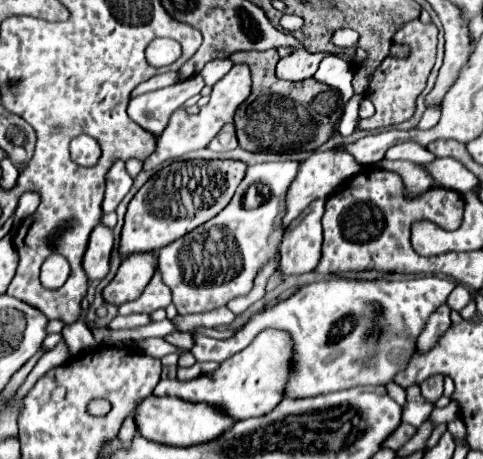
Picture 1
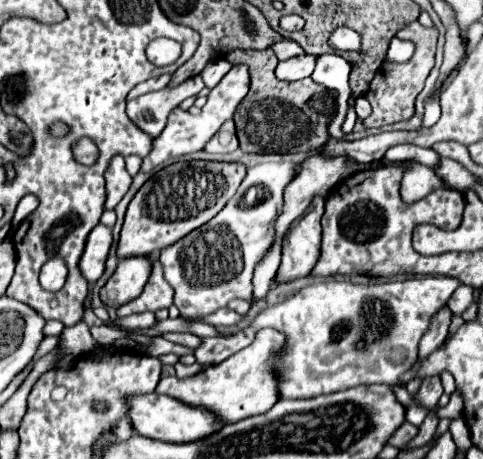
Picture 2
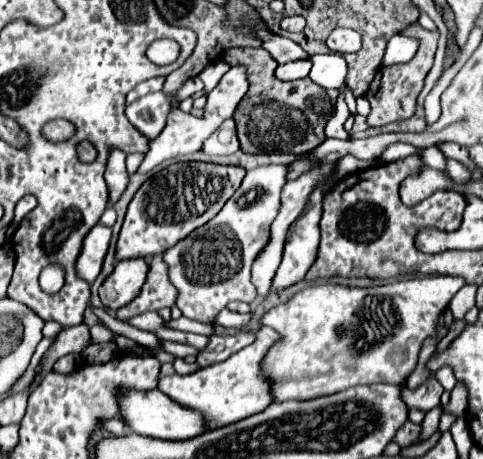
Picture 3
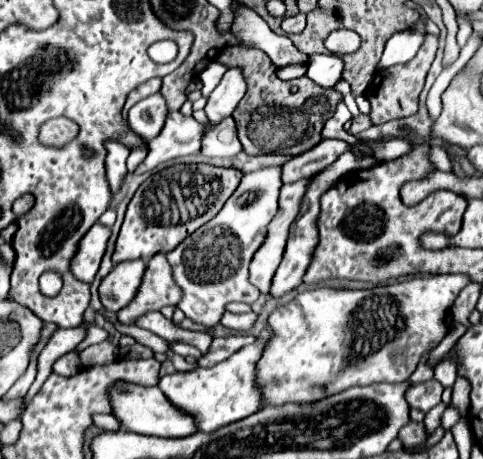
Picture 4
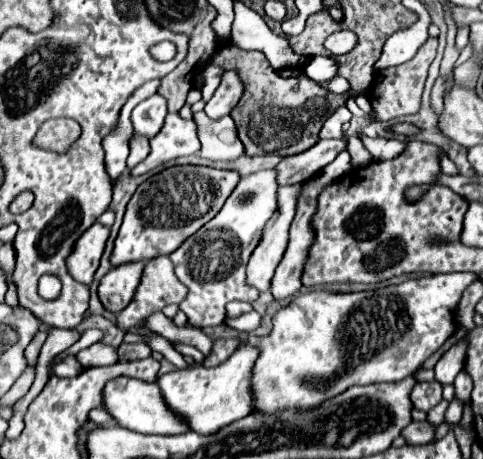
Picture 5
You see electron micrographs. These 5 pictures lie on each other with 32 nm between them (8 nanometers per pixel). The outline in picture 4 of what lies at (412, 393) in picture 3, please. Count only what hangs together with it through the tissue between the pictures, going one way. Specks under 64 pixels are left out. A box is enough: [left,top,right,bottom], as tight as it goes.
[406,380,444,412]

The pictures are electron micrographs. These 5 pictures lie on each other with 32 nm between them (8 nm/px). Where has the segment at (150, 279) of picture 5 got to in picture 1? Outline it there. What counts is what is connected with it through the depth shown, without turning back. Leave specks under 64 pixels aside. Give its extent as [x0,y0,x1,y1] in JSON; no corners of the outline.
[118,268,172,316]

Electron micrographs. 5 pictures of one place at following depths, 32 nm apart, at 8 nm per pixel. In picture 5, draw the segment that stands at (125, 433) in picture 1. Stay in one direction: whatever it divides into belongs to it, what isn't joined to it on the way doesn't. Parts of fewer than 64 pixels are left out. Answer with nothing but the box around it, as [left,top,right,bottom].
[89,409,114,426]

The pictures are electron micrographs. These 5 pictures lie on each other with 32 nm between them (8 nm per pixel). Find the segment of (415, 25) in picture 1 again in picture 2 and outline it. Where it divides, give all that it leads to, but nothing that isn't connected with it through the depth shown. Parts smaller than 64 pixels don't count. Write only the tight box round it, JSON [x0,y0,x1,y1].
[364,22,438,128]

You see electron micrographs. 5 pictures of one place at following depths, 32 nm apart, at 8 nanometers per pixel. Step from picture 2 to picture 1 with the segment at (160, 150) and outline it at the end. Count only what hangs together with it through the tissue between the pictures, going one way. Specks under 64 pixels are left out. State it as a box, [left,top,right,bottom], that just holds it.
[143,64,250,170]

